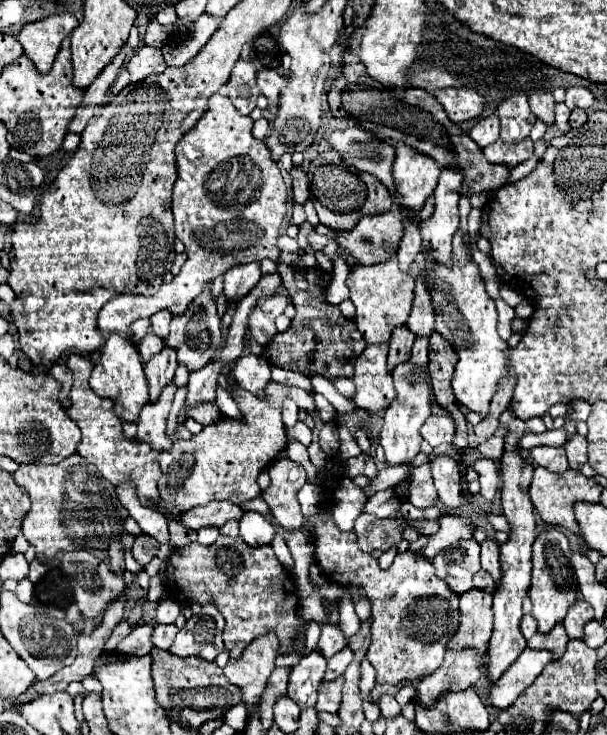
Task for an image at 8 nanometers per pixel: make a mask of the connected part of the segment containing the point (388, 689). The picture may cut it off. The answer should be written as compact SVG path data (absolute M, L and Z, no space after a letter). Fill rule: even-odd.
M401 682L397 686L391 686L391 684L375 684L373 690L371 690L371 694L369 694L369 700L375 702L375 704L379 704L379 698L381 698L383 694L397 694L397 690L407 684L412 684L412 682Z

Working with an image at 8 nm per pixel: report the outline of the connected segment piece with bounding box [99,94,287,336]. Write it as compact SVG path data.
M213 94L209 98L209 110L197 122L197 126L177 142L177 170L179 178L173 190L173 216L175 216L175 236L185 244L187 262L183 264L181 272L169 282L161 286L161 292L155 296L129 296L119 294L117 298L109 300L99 312L99 330L103 334L123 334L127 332L129 324L137 318L149 318L159 310L169 310L173 316L181 316L187 312L191 302L209 288L213 278L225 274L229 268L249 262L261 262L269 258L273 262L279 260L279 228L287 214L287 188L281 176L279 164L271 160L271 154L265 142L259 142L251 136L253 120L243 116L235 110L233 102L227 96Z

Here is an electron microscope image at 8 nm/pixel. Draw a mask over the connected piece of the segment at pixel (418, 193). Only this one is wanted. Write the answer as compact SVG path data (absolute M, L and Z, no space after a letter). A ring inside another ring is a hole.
M411 146L397 148L393 162L393 180L395 190L401 196L399 204L419 214L425 206L425 200L433 194L439 174L441 170L431 158L417 154Z

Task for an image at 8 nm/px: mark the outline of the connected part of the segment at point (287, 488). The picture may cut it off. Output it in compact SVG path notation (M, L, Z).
M289 458L275 460L269 466L271 486L261 494L269 504L275 520L289 532L295 532L303 525L301 506L297 502L297 492L307 482L305 468Z

